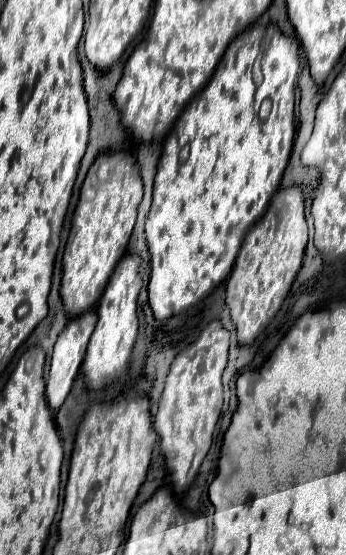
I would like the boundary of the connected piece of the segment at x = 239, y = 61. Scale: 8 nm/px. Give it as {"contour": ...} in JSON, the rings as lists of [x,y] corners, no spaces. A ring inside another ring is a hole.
{"contour":[[[254,25],[254,27],[246,29],[242,35],[238,35],[238,37],[228,45],[228,49],[226,49],[226,53],[224,53],[222,59],[228,59],[228,61],[220,61],[220,63],[218,63],[218,67],[216,67],[210,83],[208,83],[206,89],[202,91],[202,95],[204,95],[204,99],[206,99],[206,111],[204,111],[204,117],[202,117],[202,125],[200,125],[196,137],[190,139],[190,143],[188,143],[188,145],[190,145],[190,157],[188,157],[186,163],[182,163],[182,165],[178,167],[178,175],[176,175],[176,179],[174,179],[174,183],[172,183],[172,191],[170,191],[170,193],[166,193],[166,191],[158,193],[158,175],[156,175],[156,181],[154,181],[154,201],[152,201],[148,219],[146,219],[146,243],[148,243],[150,267],[152,267],[150,285],[148,285],[148,297],[150,297],[150,307],[152,307],[152,311],[154,311],[154,317],[156,317],[158,321],[164,321],[164,319],[168,319],[168,317],[172,317],[172,315],[178,315],[180,311],[184,311],[184,309],[188,309],[190,305],[198,303],[198,301],[204,299],[216,285],[220,285],[220,283],[228,277],[228,273],[230,273],[230,269],[232,269],[232,265],[234,265],[234,259],[236,259],[236,255],[238,255],[238,249],[240,249],[240,245],[242,245],[242,239],[244,239],[248,227],[250,227],[258,217],[262,217],[262,213],[266,211],[266,207],[268,207],[268,203],[270,203],[270,197],[274,195],[274,191],[276,191],[278,185],[280,185],[280,179],[282,179],[282,173],[284,173],[284,169],[286,169],[286,163],[288,163],[288,157],[290,157],[290,151],[292,151],[292,143],[294,143],[294,131],[296,131],[296,127],[294,127],[294,87],[296,87],[296,85],[294,85],[294,83],[296,83],[296,79],[298,79],[298,69],[300,69],[300,61],[298,61],[298,41],[292,39],[292,37],[282,35],[280,31],[274,31],[272,35],[268,35],[268,33],[266,33],[266,27]],[[260,49],[262,49],[262,61],[260,61],[260,65],[262,65],[264,81],[262,81],[260,85],[256,85],[256,83],[252,81],[252,65],[254,65],[254,59],[260,55]],[[264,99],[270,99],[270,101],[272,101],[272,113],[270,113],[268,121],[260,121],[260,119],[258,119],[258,109],[260,109],[260,103],[262,103]]]}

